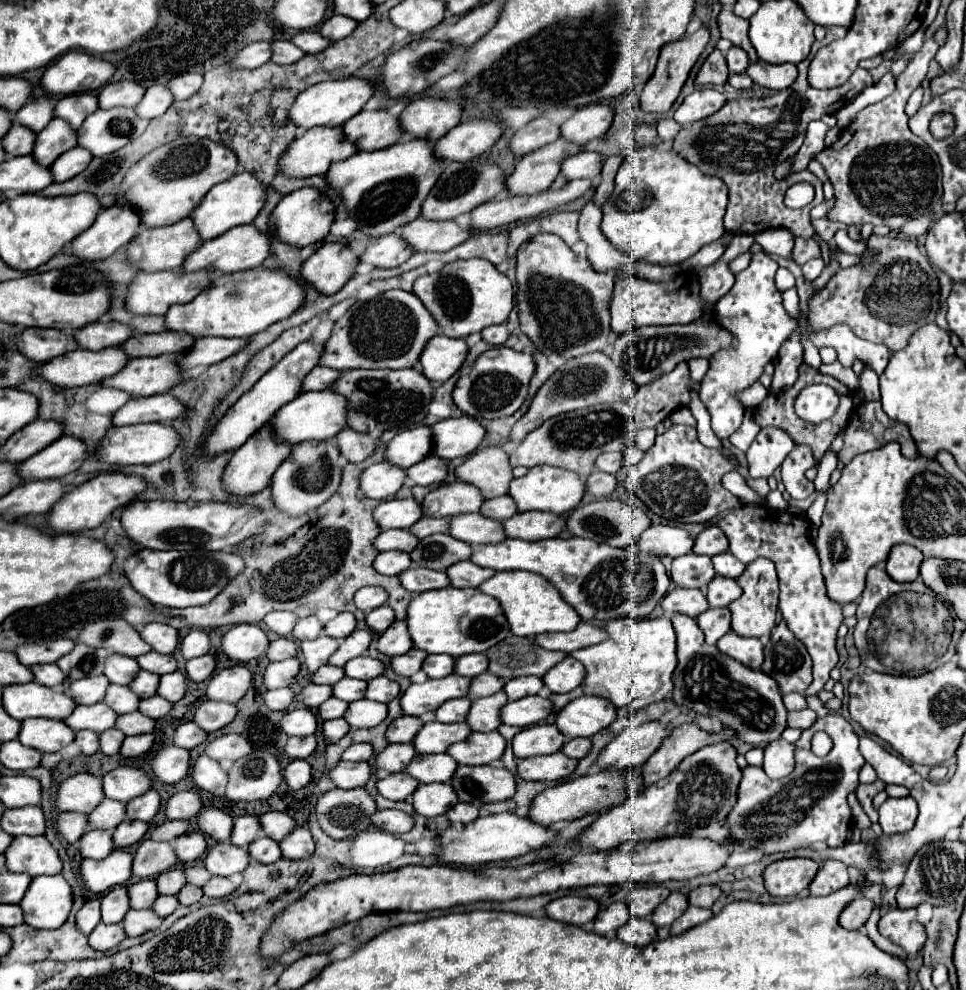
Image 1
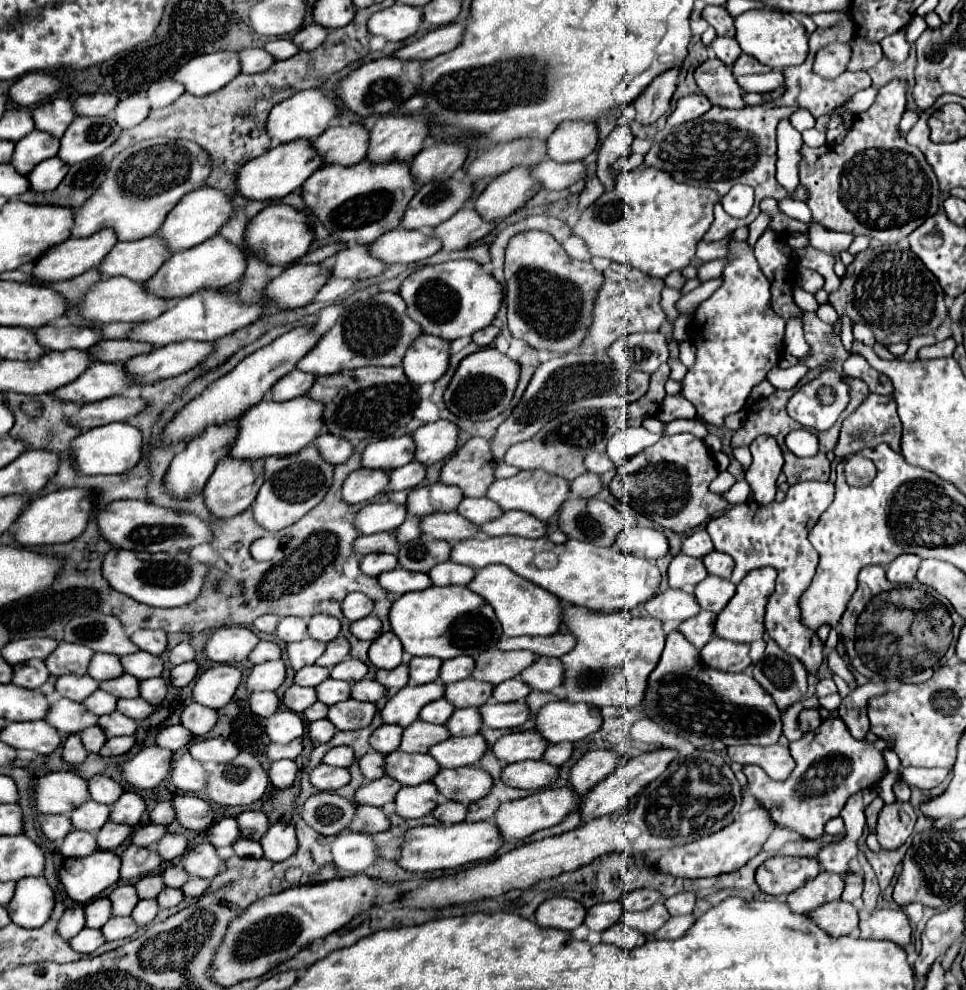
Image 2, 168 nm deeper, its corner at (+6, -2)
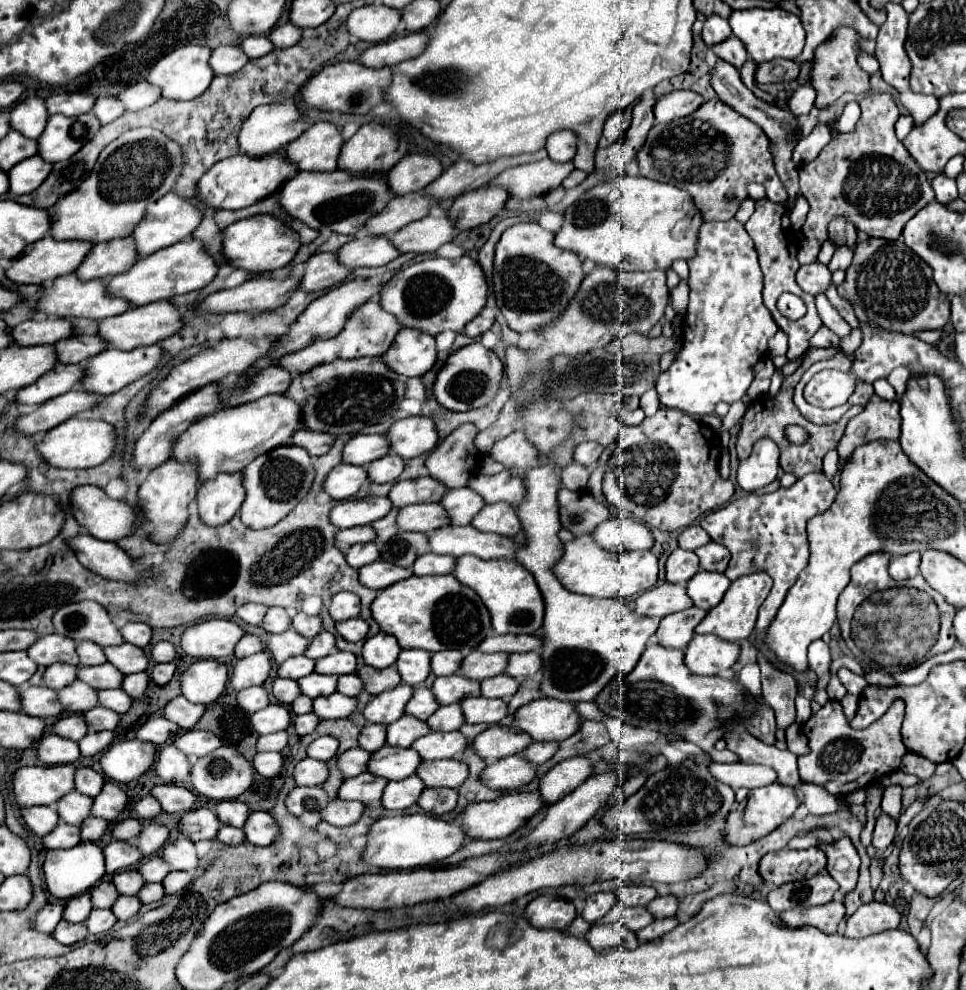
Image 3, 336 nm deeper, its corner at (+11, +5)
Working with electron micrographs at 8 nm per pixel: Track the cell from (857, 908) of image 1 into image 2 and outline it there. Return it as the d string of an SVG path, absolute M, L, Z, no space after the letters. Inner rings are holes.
M835 900L831 904L823 904L811 912L811 918L829 932L831 936L845 936L859 924L859 910L855 904L847 904L845 900Z

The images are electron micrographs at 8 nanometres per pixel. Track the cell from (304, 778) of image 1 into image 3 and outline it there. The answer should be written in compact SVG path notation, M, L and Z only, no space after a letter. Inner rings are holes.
M256 753L252 767L262 777L274 777L282 767L282 755L280 753Z

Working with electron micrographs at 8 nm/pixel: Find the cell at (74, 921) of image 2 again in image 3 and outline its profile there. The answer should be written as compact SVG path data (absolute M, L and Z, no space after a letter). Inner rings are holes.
M58 903L44 905L34 915L34 929L38 929L40 933L52 933L54 925L58 925L58 921L62 921L62 911L64 911L64 907Z

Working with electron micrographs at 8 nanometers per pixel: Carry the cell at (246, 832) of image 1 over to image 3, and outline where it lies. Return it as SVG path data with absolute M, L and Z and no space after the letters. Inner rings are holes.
M200 807L200 809L190 809L182 815L178 831L184 833L190 841L200 841L200 839L214 839L220 829L220 821L214 811Z

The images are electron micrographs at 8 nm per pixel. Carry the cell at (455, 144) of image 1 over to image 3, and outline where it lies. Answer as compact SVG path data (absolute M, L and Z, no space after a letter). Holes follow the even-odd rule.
M406 155L394 169L386 175L386 185L396 195L416 193L430 185L442 173L442 165L438 159L430 155Z

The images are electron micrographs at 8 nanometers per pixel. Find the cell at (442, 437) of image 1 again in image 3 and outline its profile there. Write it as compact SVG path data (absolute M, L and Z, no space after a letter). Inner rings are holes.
M406 417L398 419L386 433L390 441L390 453L402 459L412 459L430 453L438 443L438 433L430 417Z

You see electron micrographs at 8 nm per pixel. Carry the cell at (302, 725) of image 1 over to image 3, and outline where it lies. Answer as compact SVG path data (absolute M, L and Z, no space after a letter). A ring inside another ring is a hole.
M274 703L268 705L266 709L260 709L256 713L250 715L250 725L260 733L260 735L268 735L268 733L276 733L276 731L284 731L290 725L290 711L288 707Z

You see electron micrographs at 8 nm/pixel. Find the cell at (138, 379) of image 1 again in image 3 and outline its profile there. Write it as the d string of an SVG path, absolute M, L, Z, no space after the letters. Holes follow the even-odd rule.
M58 363L50 373L44 373L34 385L26 385L26 389L18 389L16 403L18 405L40 405L52 397L68 393L78 387L84 377L82 365L64 365Z

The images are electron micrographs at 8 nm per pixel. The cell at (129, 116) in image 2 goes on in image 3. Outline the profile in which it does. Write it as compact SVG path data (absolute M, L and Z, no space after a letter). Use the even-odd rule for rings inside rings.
M100 97L92 109L92 113L98 117L100 125L106 125L110 121L114 121L116 117L124 115L124 107L118 101L118 97Z

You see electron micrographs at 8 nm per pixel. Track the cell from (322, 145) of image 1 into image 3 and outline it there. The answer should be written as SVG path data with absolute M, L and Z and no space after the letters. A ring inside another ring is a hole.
M282 153L266 155L260 159L250 159L246 155L234 155L224 161L214 163L202 175L202 179L198 181L198 199L212 209L230 209L230 211L244 209L244 207L258 203L260 199L274 195L296 173L298 169L290 165Z

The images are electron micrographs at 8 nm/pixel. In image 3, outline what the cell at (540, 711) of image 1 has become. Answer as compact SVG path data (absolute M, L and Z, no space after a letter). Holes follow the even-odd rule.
M488 697L462 699L460 707L462 707L462 715L466 723L494 725L502 721L508 713L508 705L502 699L488 699Z

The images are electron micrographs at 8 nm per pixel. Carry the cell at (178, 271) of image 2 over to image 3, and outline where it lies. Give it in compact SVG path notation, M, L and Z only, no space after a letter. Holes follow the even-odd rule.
M184 239L170 247L164 247L144 259L138 259L126 273L118 273L108 281L108 295L126 299L130 305L140 307L154 301L170 299L176 295L184 295L190 291L198 291L206 287L216 277L216 263L204 251L202 243L196 239Z

